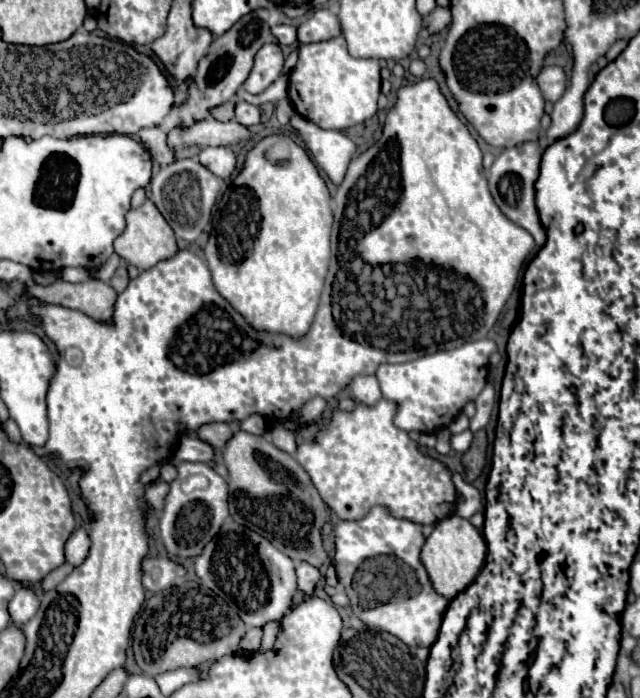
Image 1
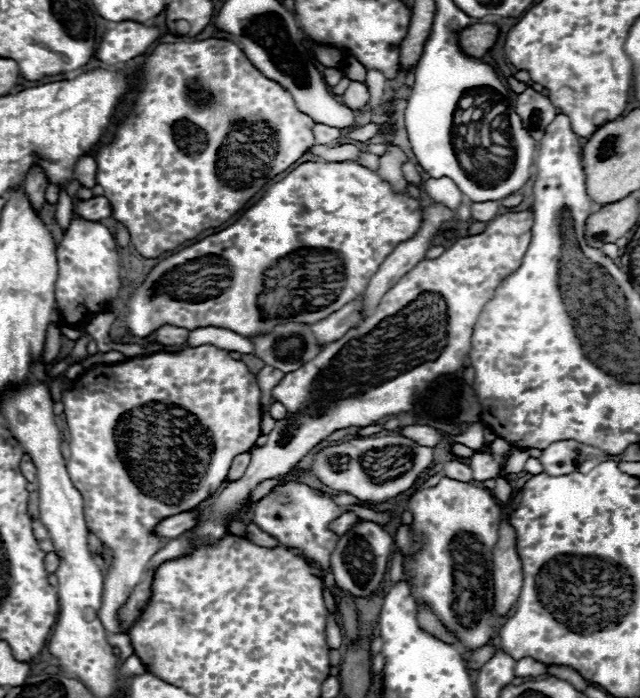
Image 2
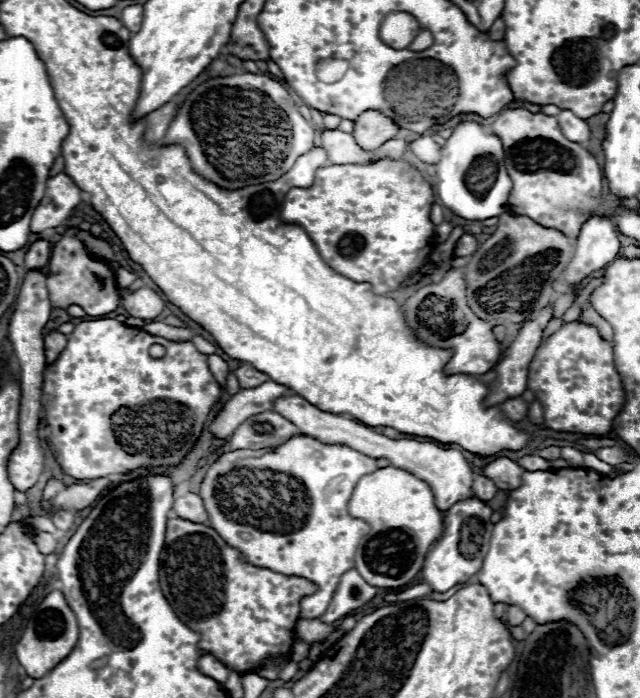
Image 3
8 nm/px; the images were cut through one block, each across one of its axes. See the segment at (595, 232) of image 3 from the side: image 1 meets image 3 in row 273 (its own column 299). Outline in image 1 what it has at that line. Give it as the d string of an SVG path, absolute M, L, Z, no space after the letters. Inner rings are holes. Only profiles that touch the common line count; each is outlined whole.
M306 562L296 566L296 576L298 576L298 592L302 592L306 598L314 594L316 586L322 578L322 574L314 566L308 566Z

